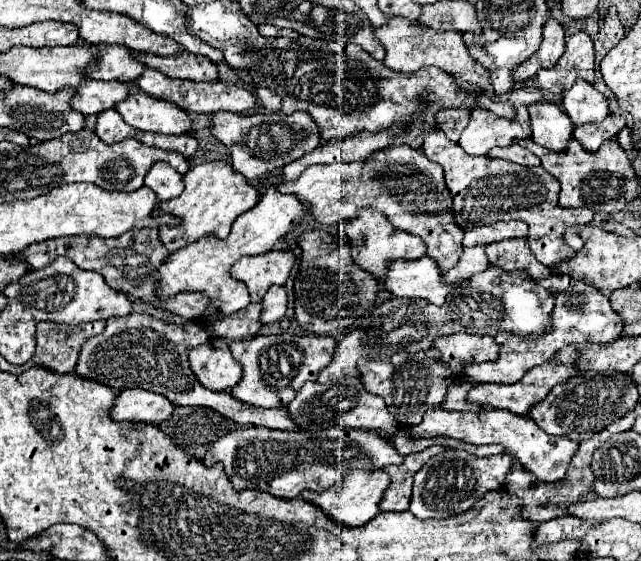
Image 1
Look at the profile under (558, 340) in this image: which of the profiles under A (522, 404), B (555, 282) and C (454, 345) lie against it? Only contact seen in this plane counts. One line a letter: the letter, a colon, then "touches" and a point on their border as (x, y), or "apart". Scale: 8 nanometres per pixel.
A: touches (519, 379)
B: touches (566, 289)
C: touches (484, 361)

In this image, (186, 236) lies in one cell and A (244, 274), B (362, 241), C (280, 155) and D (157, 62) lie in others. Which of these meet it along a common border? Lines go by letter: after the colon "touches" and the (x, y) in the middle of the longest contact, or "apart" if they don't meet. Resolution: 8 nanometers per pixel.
A: apart
B: apart
C: touches (239, 172)
D: apart

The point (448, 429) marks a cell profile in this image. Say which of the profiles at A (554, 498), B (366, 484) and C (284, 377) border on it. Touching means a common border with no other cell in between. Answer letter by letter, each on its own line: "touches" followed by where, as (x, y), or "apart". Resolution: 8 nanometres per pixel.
A: touches (557, 481)
B: apart
C: apart

